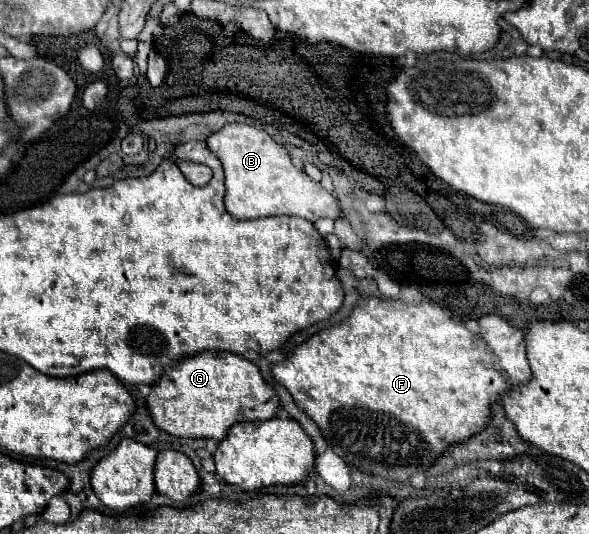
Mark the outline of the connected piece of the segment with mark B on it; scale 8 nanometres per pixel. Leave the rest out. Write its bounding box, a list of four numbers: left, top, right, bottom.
[206,125,340,221]

